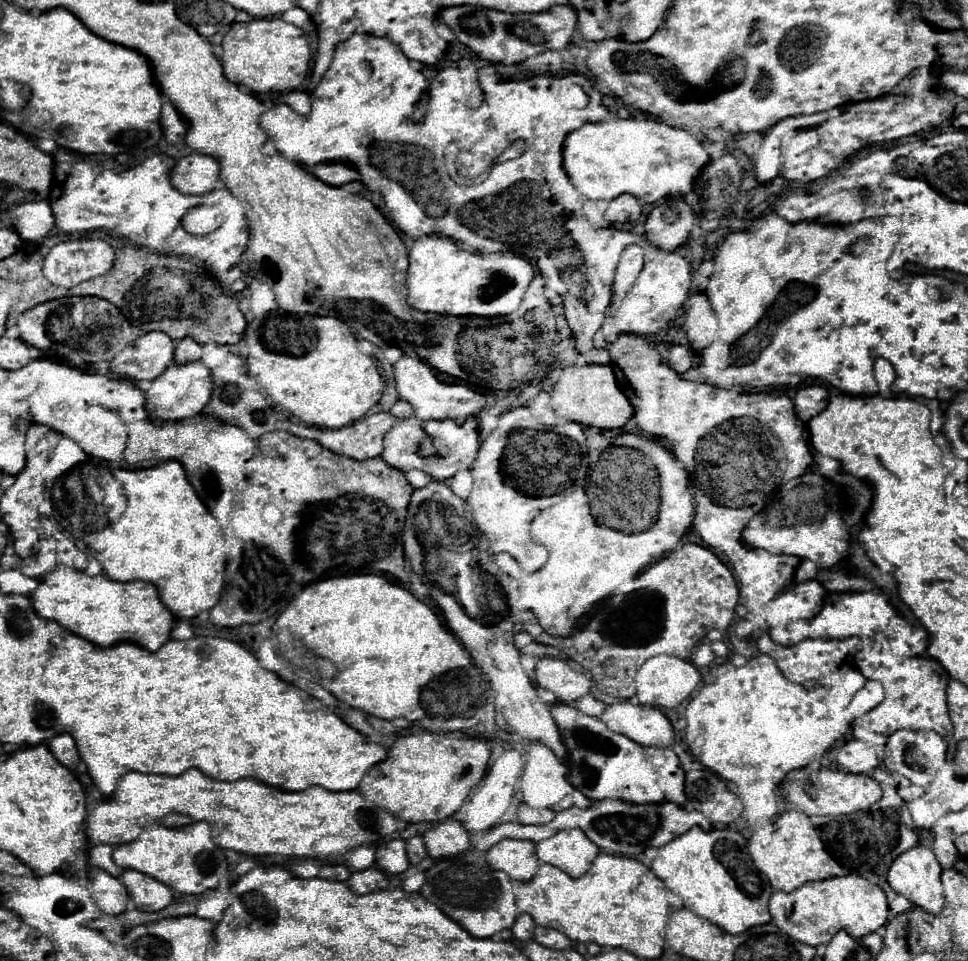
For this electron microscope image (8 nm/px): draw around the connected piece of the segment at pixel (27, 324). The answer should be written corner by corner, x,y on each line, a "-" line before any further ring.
64,296
38,304
20,314
18,330
20,340
24,340
28,346
50,350
62,362
78,368
94,362
108,362
134,340
134,328
120,316
120,312
108,300
92,296

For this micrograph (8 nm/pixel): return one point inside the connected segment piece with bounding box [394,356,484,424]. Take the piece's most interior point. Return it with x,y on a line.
431,399

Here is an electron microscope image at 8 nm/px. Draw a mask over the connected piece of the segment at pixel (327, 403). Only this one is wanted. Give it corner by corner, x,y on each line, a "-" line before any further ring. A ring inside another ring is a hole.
276,310
250,320
242,340
248,346
246,366
250,376
270,396
274,404
278,404
304,424
320,428
340,428
350,424
352,420
362,418
370,410
370,406
380,400
384,382
378,376
376,364
370,356
358,350
350,326
340,318
290,314

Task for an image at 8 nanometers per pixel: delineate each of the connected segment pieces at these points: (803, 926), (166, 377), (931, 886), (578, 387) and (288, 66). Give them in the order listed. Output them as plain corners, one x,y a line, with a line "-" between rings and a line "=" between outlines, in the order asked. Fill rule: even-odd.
856,874
834,876
826,880
812,880
792,892
774,892
770,898
772,920
792,938
808,944
828,944
838,930
846,930
850,936
860,938
874,932
886,922
888,902
886,894
=
188,362
188,364
172,364
164,370
162,376
158,376
156,380
152,380
148,384
146,390
146,408
148,414
154,418
162,418
162,420
186,420
194,414
198,414
204,404
210,398
210,388
212,388
212,380
210,380
210,370
206,370
202,366
202,362
=
916,844
914,848
906,850
904,854
900,854
890,870
888,870
888,886
906,896
914,906
926,910
926,912
940,912
940,908
944,906
944,892
942,892
942,882
940,882
940,872
942,872
942,866
938,864
934,852
922,844
=
588,364
588,366
568,366
562,370
558,384
552,390
552,408
560,418
580,422
598,430
620,428
632,416
632,406
628,398
618,390
614,372
610,366
=
258,18
250,20
248,24
234,24
234,30
226,34
222,48
222,64
226,76
236,84
244,84
252,92
294,90
309,72
313,56
304,30
290,22
284,22
282,18
-
238,28
246,30
244,38
238,38

